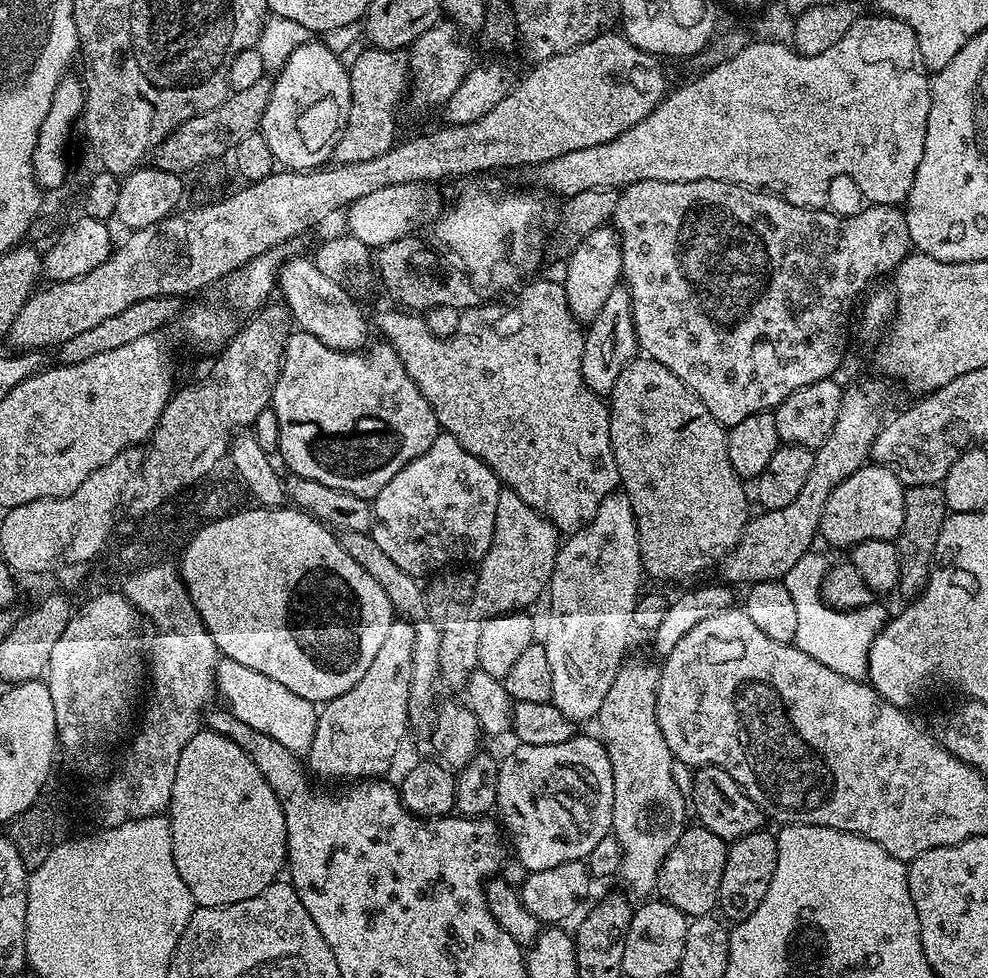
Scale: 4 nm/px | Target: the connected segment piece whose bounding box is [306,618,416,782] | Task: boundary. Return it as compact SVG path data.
M393 619L390 631L382 641L382 647L370 662L370 667L346 694L338 694L338 698L327 701L319 709L317 726L314 731L308 752L306 768L313 777L321 776L324 780L344 780L340 782L359 782L369 778L380 778L392 764L400 743L404 740L404 731L408 728L408 703L414 700L412 695L412 662L414 656L415 629L407 619Z

